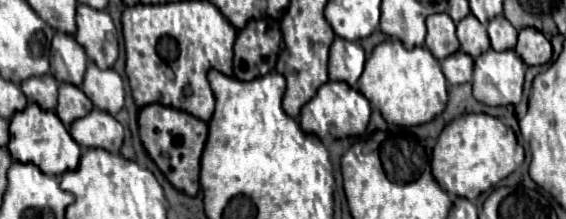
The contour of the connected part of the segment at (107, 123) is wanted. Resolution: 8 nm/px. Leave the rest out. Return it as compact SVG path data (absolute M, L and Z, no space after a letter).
M94 108L88 116L72 122L70 136L84 148L118 152L122 146L124 128L108 112L100 112L98 108Z

